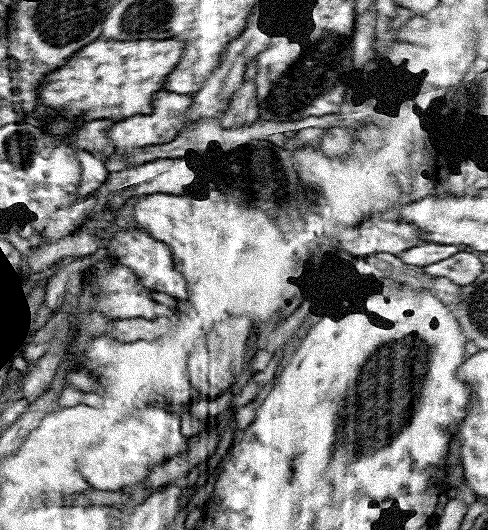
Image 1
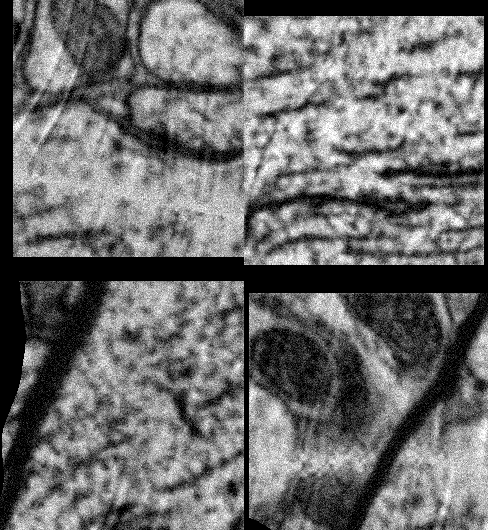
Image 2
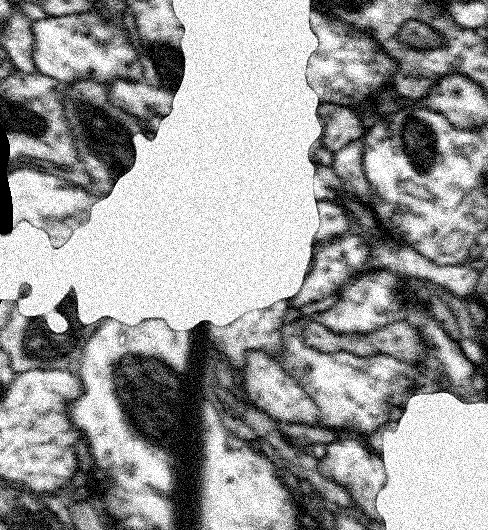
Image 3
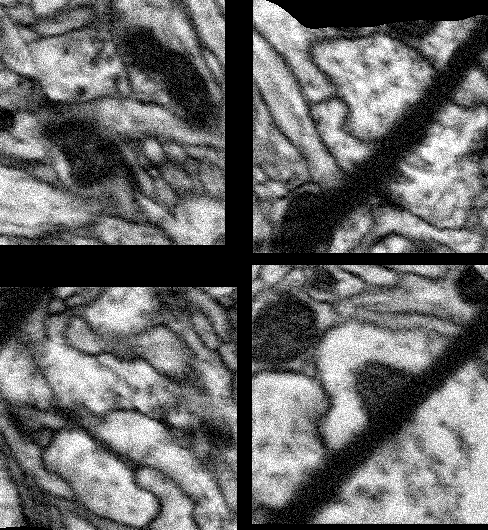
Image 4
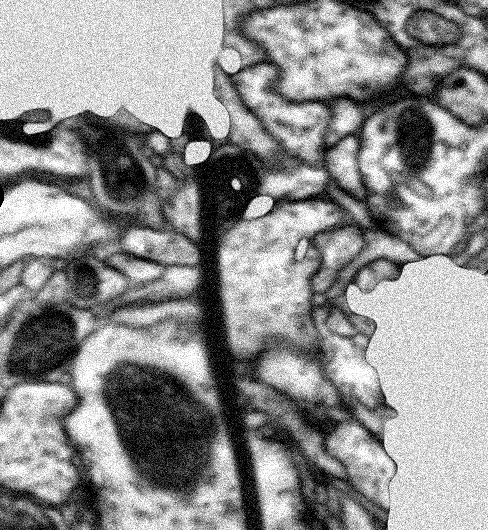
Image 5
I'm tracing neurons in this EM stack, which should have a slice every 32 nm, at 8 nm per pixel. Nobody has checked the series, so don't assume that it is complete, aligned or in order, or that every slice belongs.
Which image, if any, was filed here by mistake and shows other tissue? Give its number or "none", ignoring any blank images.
2

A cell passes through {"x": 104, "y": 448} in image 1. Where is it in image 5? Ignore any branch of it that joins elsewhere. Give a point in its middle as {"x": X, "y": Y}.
{"x": 372, "y": 472}

